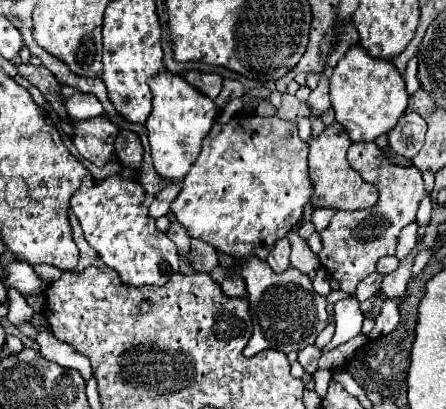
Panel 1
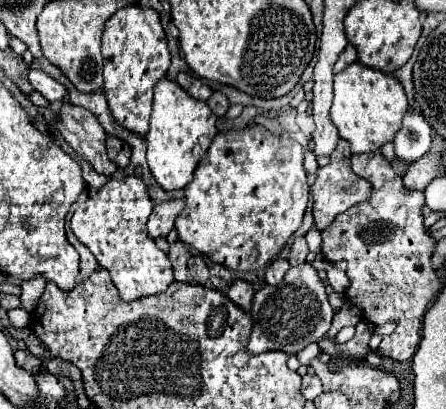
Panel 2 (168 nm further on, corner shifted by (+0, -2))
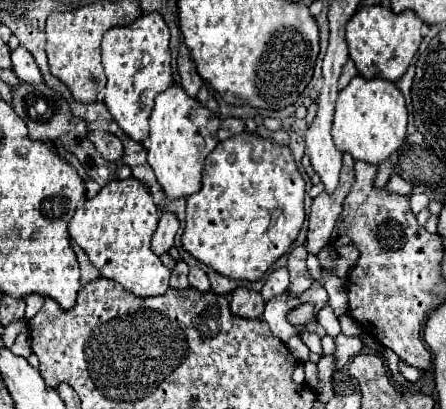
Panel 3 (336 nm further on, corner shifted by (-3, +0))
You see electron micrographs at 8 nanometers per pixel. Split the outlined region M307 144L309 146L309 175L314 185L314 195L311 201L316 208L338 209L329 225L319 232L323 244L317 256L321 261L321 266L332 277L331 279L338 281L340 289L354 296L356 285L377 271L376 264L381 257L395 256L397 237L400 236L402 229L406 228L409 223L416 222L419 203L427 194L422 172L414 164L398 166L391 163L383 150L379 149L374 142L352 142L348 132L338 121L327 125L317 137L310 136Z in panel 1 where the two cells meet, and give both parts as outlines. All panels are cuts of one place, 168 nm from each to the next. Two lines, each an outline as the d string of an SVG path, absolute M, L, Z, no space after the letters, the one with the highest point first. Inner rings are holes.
M334 121L327 125L317 137L310 136L307 144L309 146L309 175L314 185L311 201L316 208L334 207L338 210L354 211L374 206L379 197L378 191L371 183L365 183L358 171L352 169L347 159L347 151L352 145L352 140L342 124Z
M360 141L352 142L348 151L347 159L352 166L352 169L360 173L360 177L365 183L371 183L378 191L378 200L374 206L367 209L357 209L354 211L338 210L329 225L327 225L323 231L319 232L322 240L322 249L318 253L321 266L332 277L336 279L340 285L340 289L349 293L350 296L355 295L356 285L358 285L362 279L368 277L368 275L376 272L377 261L381 257L387 255L394 255L396 252L397 237L400 236L403 228L409 223L416 222L417 211L419 203L422 198L425 197L426 188L422 177L422 172L410 164L409 166L398 166L390 162L384 154L383 150L379 149L374 142Z

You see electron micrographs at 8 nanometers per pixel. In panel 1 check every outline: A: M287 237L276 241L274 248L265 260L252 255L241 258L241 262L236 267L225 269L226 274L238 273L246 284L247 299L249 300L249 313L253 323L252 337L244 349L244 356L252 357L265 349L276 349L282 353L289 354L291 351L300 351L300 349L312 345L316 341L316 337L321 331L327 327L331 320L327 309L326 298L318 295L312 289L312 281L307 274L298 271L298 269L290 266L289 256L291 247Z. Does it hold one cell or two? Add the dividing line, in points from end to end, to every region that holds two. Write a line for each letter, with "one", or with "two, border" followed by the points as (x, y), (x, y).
A: two, border (265, 260), (276, 272), (282, 272), (290, 266)

